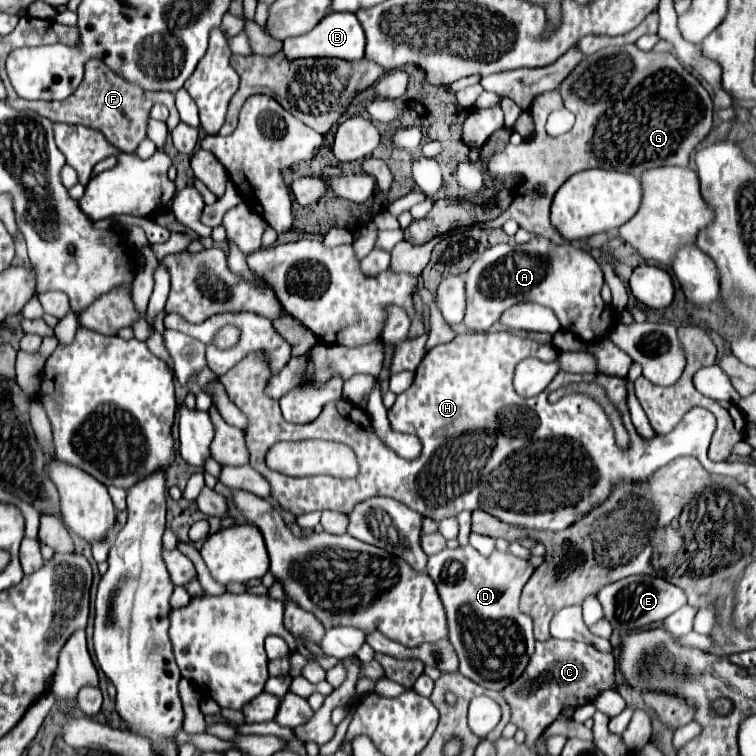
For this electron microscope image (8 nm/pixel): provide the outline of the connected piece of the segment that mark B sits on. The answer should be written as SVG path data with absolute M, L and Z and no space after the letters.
M332 12L318 22L308 34L288 38L284 42L282 52L286 54L286 60L298 60L298 58L340 58L340 60L360 60L364 56L366 36L364 30L356 18L356 14L350 12Z

